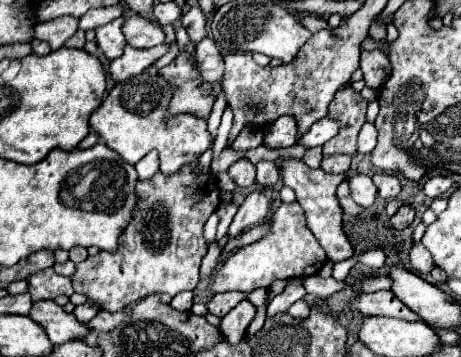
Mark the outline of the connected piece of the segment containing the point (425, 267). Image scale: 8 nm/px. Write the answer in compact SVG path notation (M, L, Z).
M414 243L410 247L410 263L412 263L414 271L418 271L420 275L428 275L434 269L432 255L426 251L426 247L422 243Z

